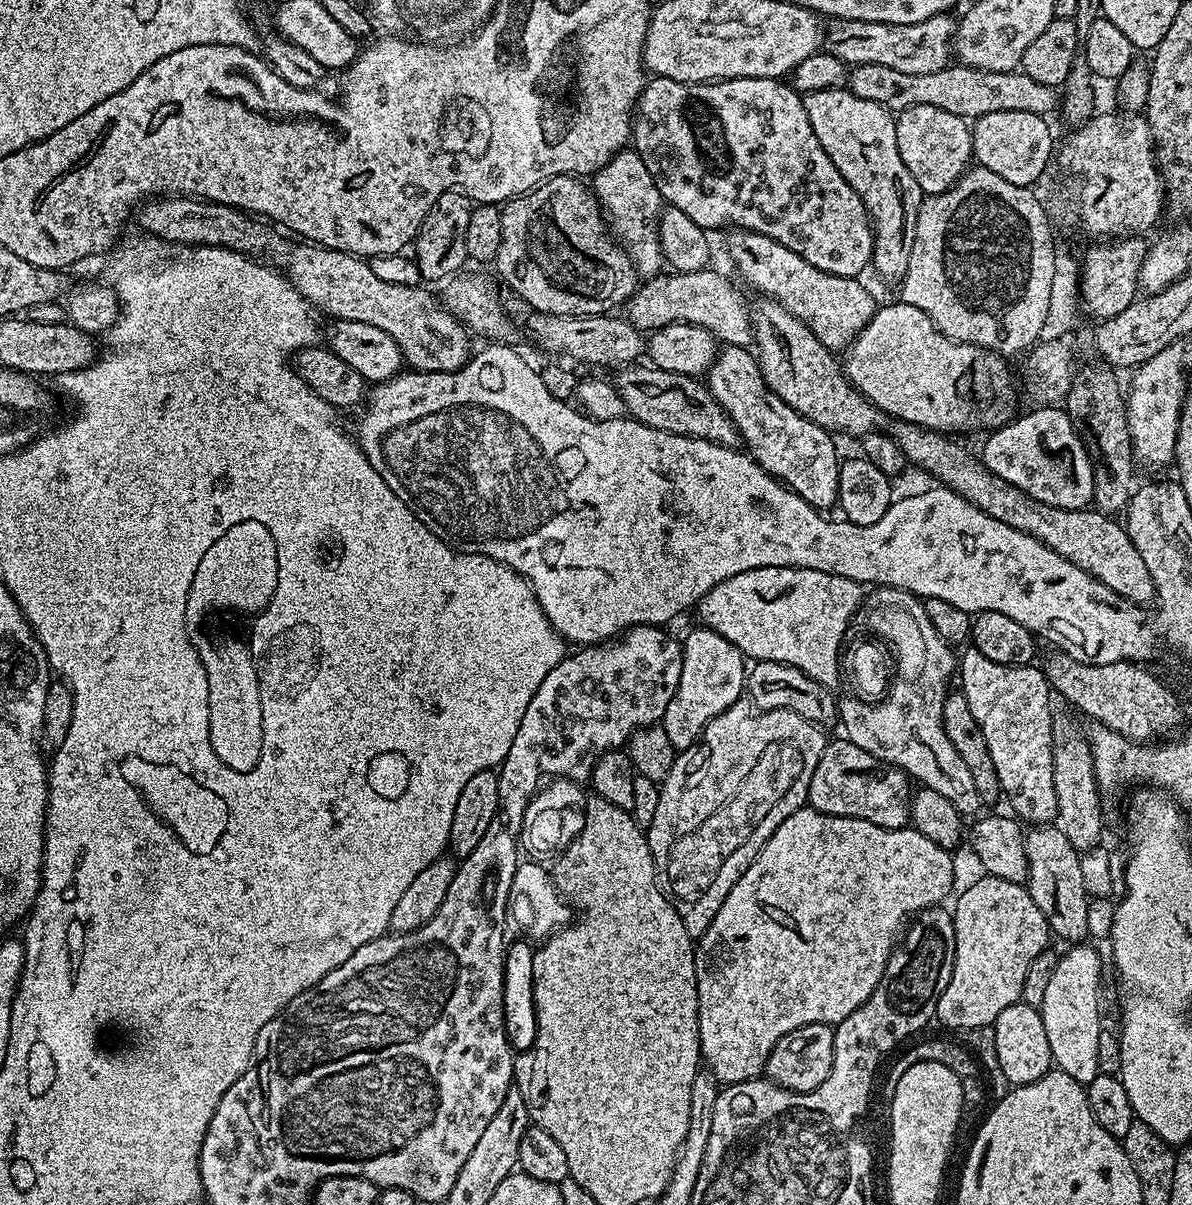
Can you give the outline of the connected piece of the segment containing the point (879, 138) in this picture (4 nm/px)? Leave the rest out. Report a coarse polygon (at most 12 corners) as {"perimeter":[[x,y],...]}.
{"perimeter":[[847,87],[803,101],[872,217],[871,267],[903,280],[922,193],[893,113]]}

